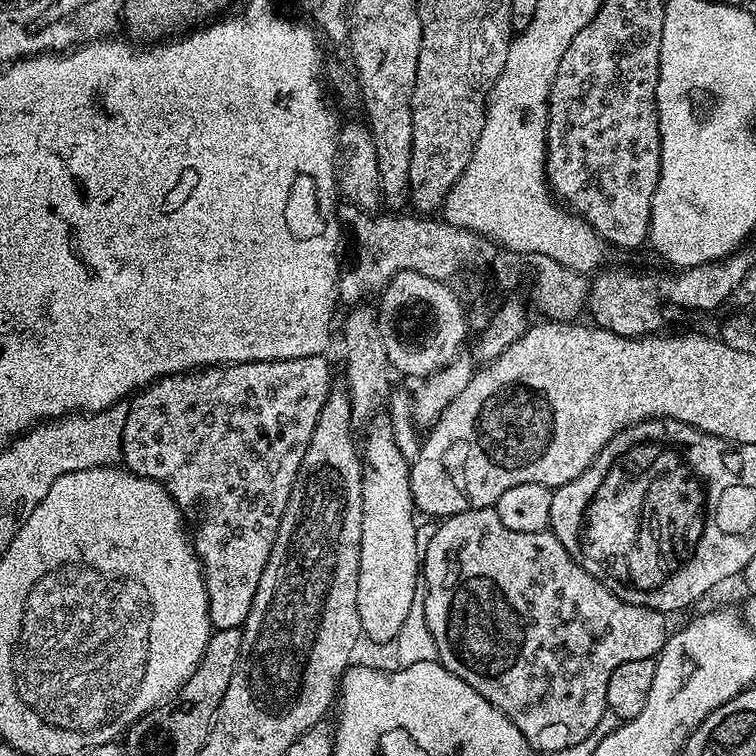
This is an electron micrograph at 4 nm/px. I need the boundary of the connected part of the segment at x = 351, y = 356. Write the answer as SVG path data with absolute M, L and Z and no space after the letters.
M364 304L356 308L344 320L344 360L348 363L348 385L346 391L352 400L352 419L364 426L389 403L388 372L390 365L386 358L386 345L382 343L382 330L378 326L378 312L375 307Z

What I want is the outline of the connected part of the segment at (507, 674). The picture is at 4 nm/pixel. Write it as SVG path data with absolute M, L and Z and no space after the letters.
M495 507L471 508L462 514L454 514L439 521L440 529L433 534L422 548L422 583L426 586L426 624L430 626L430 634L434 634L434 642L438 642L438 662L446 670L450 670L462 682L466 682L486 702L490 702L518 730L522 730L522 738L530 742L537 753L549 754L552 751L566 750L582 742L598 725L602 714L608 710L606 702L606 685L610 683L610 674L622 666L622 662L634 662L638 658L653 659L660 655L664 643L670 633L666 628L665 613L647 608L634 606L622 598L618 598L601 580L596 580L589 572L582 570L574 558L558 542L551 530L543 532L519 532L510 530L510 526L502 526L502 518L498 518Z

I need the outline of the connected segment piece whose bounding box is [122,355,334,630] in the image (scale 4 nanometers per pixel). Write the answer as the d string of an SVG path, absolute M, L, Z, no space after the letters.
M311 355L307 358L271 360L270 362L213 365L211 368L182 372L178 376L163 376L162 379L149 384L147 388L137 391L128 404L126 426L122 430L123 467L136 476L145 476L160 483L170 494L174 503L179 506L185 521L191 525L192 549L196 551L200 566L204 570L208 613L213 629L243 629L246 618L250 614L254 594L258 594L258 581L262 579L262 570L266 570L266 562L270 558L270 550L274 546L274 538L278 534L280 519L286 510L286 502L292 493L296 475L302 466L302 458L306 454L310 434L314 434L314 426L318 422L318 414L322 414L322 406L326 398L334 391L332 368L327 360L325 355Z

